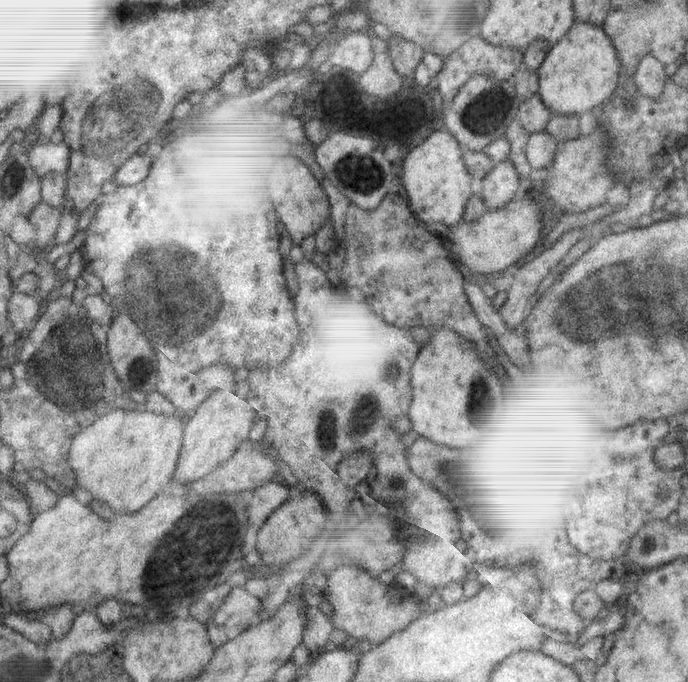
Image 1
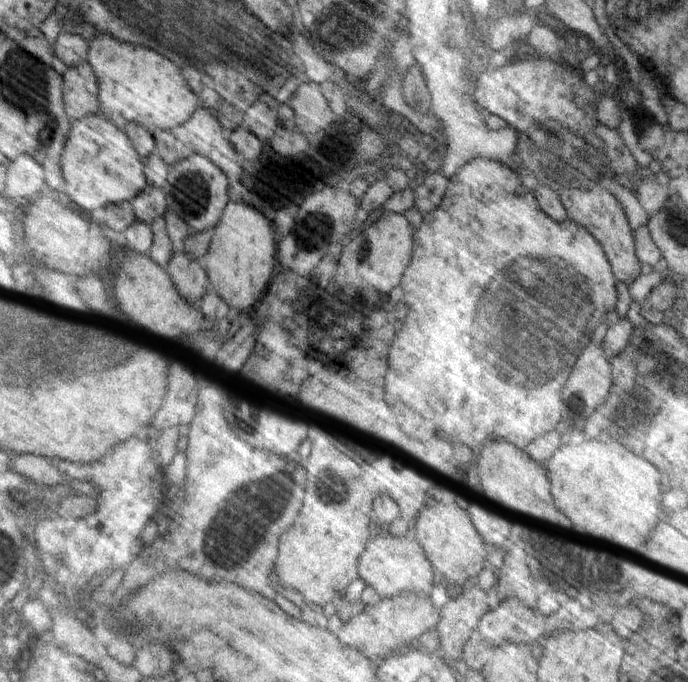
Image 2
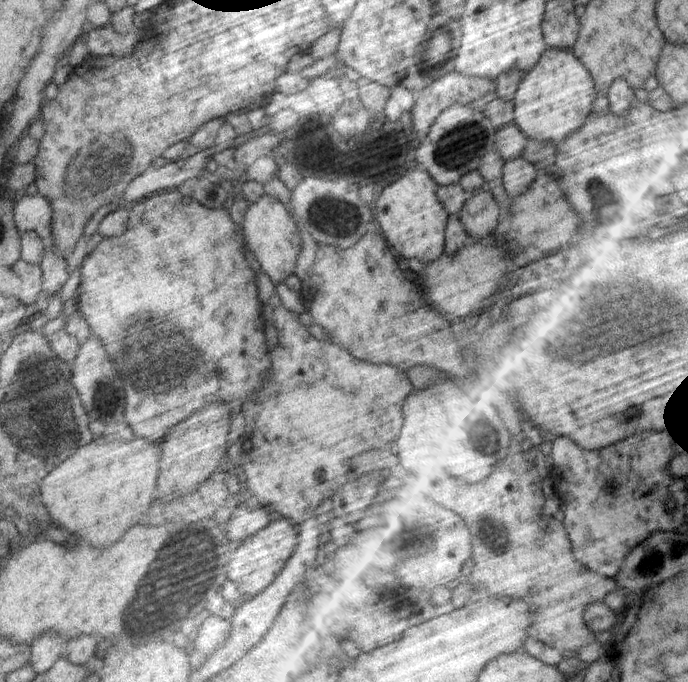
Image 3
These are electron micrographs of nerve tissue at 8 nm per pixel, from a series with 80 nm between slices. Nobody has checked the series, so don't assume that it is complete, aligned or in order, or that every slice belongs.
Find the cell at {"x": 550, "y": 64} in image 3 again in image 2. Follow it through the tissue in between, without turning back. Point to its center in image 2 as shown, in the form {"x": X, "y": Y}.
{"x": 99, "y": 167}

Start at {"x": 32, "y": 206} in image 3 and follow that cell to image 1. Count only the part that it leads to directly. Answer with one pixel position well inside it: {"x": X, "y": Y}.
{"x": 45, "y": 158}

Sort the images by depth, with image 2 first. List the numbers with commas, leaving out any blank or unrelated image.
2, 1, 3

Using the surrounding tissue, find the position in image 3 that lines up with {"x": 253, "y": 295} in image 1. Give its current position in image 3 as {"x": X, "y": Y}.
{"x": 240, "y": 348}

